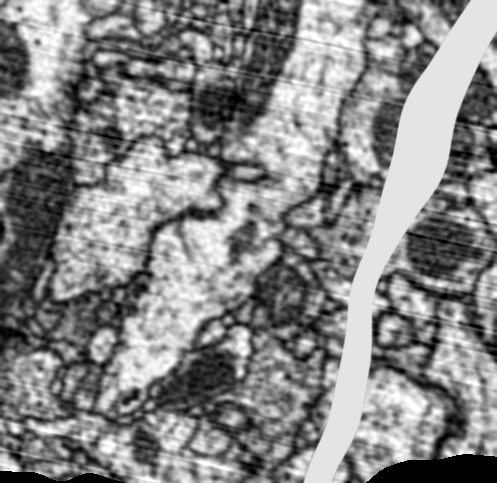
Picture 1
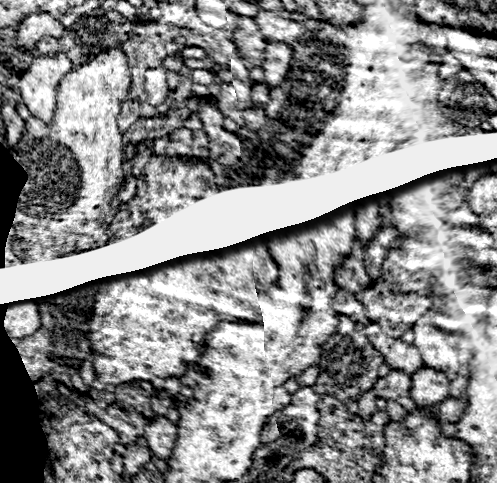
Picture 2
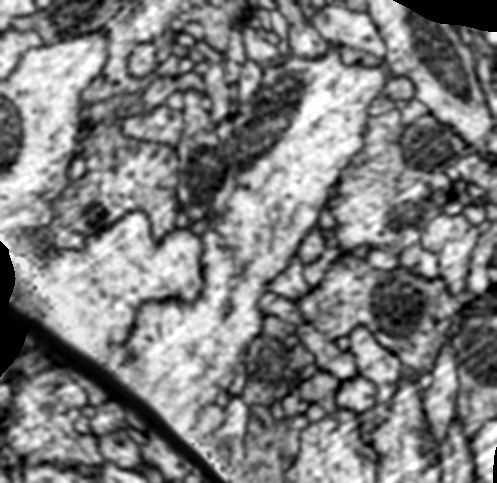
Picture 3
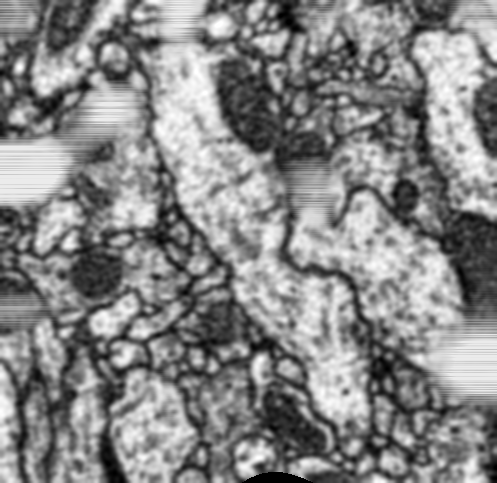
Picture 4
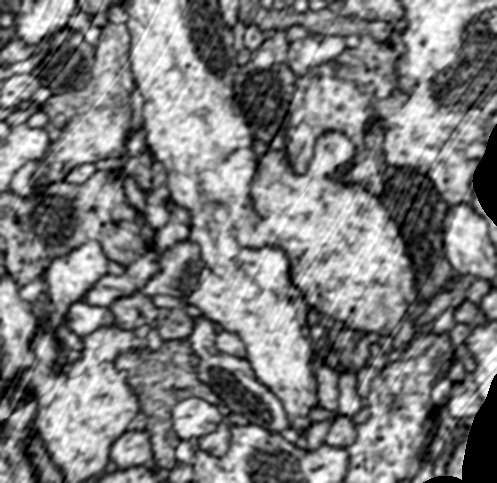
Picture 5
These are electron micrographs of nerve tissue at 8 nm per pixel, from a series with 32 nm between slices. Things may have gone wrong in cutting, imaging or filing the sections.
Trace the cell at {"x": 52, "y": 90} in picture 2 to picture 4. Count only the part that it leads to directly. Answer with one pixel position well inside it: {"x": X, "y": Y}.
{"x": 496, "y": 45}

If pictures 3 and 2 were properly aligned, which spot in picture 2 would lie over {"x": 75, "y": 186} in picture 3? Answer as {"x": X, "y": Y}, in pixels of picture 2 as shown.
{"x": 129, "y": 207}

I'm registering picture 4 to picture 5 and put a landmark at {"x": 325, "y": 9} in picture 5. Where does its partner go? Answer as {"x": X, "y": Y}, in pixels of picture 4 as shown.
{"x": 366, "y": 79}

